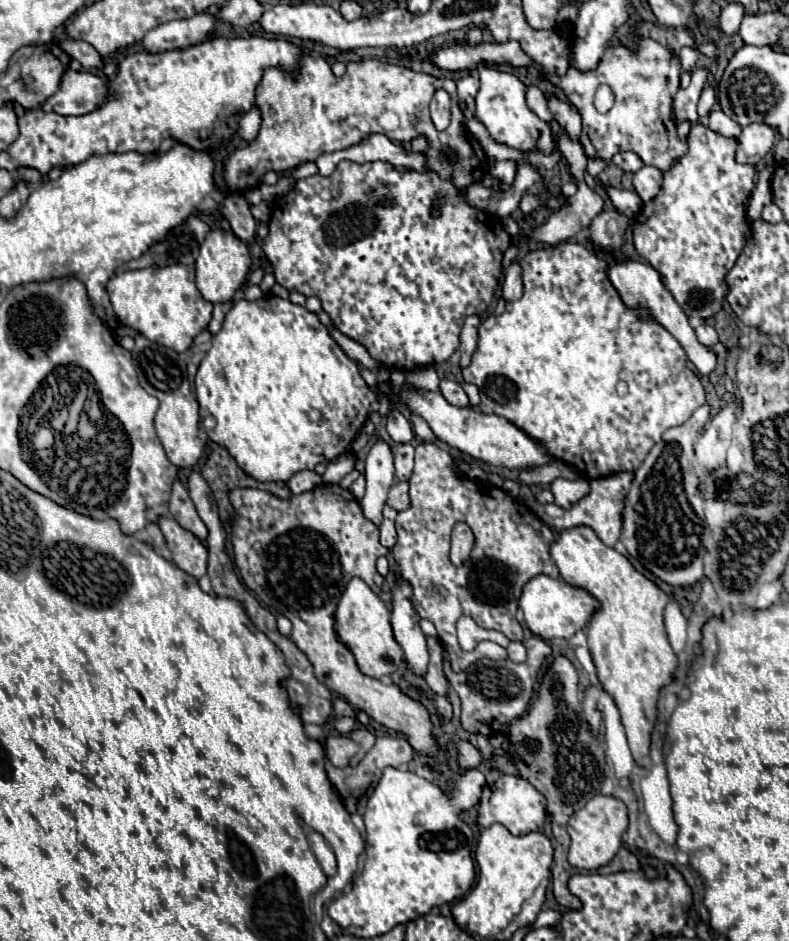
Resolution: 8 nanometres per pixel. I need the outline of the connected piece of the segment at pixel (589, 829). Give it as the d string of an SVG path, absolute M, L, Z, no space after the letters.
M594 795L578 813L570 817L568 835L570 835L570 853L568 861L578 869L596 871L608 865L622 847L622 835L628 829L628 809L626 805L612 795Z

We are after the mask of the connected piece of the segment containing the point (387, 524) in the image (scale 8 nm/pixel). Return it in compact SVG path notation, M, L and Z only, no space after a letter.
M385 504L383 508L383 521L379 526L380 543L388 549L392 549L398 541L398 535L396 535L395 519L397 511Z

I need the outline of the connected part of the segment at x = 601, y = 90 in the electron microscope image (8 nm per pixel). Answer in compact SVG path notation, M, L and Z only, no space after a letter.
M601 85L596 91L594 104L598 111L607 112L609 106L613 106L615 101L614 94L610 87Z

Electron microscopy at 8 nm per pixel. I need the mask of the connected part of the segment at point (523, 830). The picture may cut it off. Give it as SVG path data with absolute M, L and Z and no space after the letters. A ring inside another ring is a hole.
M500 775L490 793L484 793L478 805L478 823L482 827L490 827L492 823L502 823L512 835L526 835L530 831L538 831L546 819L546 799L534 785L516 775ZM488 797L488 799L484 799Z

